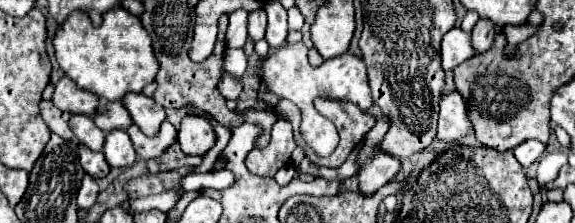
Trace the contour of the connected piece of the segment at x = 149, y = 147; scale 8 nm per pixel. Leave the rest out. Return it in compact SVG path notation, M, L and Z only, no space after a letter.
M164 121L160 125L160 131L154 137L146 137L134 123L128 127L128 135L134 143L134 149L136 149L138 157L148 161L148 159L154 159L154 157L162 155L162 151L166 151L166 147L170 147L170 143L176 141L178 133L176 133L174 125Z

